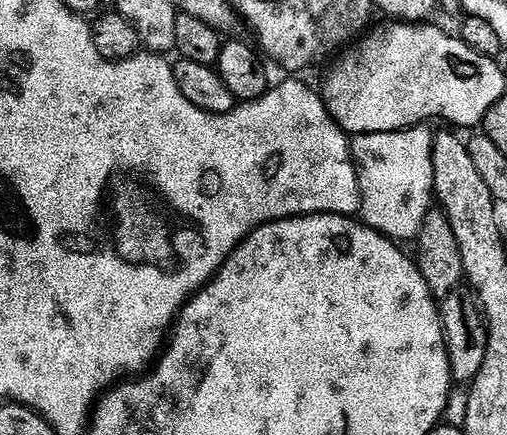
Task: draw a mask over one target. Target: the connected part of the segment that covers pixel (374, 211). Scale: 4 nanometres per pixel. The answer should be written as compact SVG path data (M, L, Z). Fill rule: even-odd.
M426 124L414 125L411 128L393 130L391 133L365 133L354 134L350 138L349 144L351 146L351 159L355 163L355 168L359 171L359 212L358 216L361 218L363 224L375 229L381 235L390 237L396 243L404 243L403 241L414 242L418 238L421 231L421 223L425 223L425 215L433 207L433 202L436 200L435 196L435 176L433 175L433 147L435 146L435 137L430 133Z

